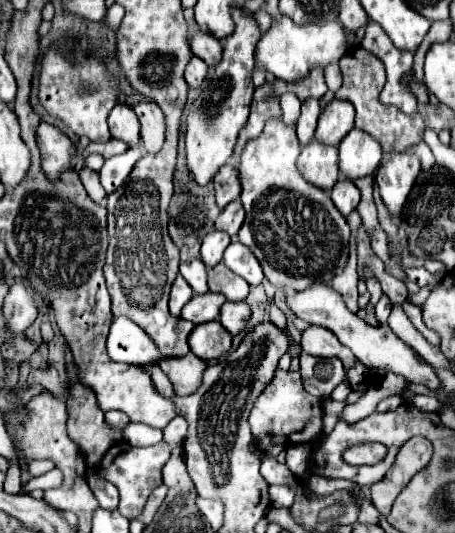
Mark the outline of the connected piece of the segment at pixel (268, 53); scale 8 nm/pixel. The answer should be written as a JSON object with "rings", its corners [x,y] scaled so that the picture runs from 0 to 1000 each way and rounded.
{"rings":[[[620,30],[602,41],[571,71],[563,86],[563,131],[598,135],[607,146],[646,154],[664,150],[686,124],[716,124],[747,113],[760,101],[760,56],[743,38],[699,41],[699,45],[646,45],[637,34]]]}

